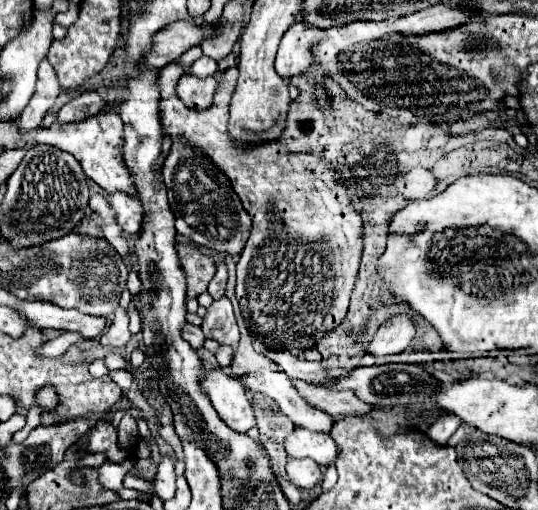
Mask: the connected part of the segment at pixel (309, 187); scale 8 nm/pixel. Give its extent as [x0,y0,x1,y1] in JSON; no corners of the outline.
[158,62,362,354]

